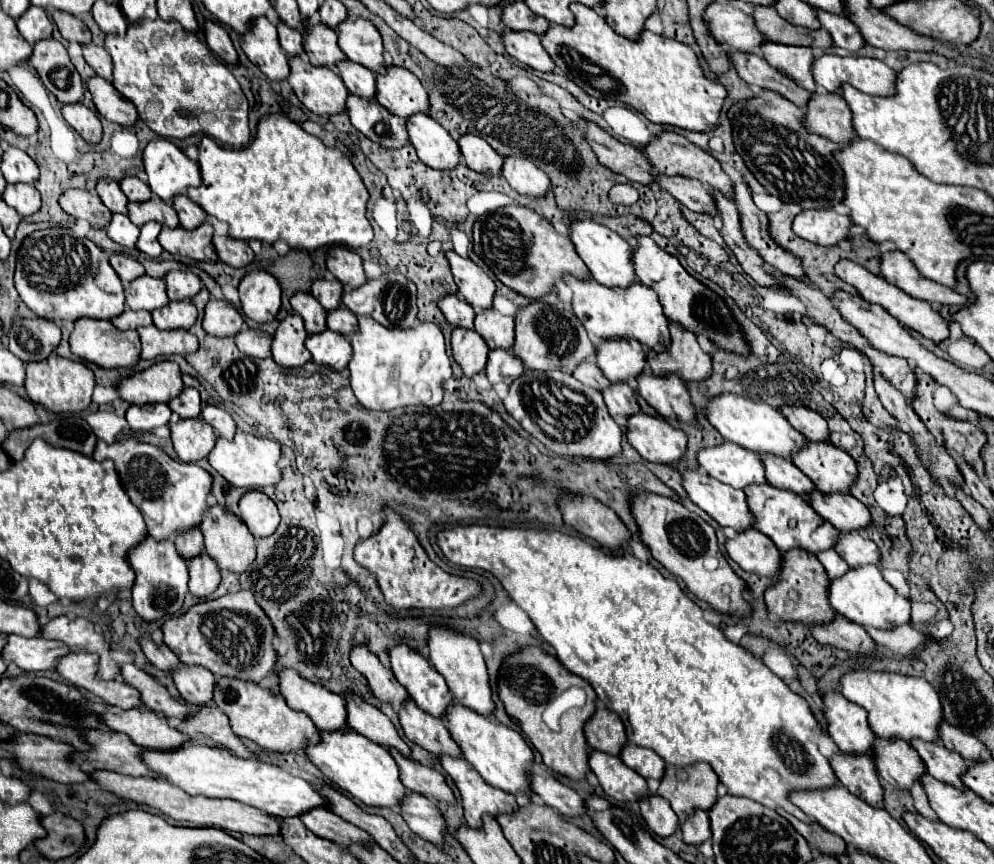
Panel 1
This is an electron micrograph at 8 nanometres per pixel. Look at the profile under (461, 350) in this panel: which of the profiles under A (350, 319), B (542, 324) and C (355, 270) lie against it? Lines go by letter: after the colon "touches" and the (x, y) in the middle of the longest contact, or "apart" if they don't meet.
A: apart
B: apart
C: apart

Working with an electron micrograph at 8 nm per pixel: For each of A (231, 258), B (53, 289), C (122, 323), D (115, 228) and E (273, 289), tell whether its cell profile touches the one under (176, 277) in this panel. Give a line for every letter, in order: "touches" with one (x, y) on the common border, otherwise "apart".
A: apart
B: apart
C: apart
D: apart
E: apart

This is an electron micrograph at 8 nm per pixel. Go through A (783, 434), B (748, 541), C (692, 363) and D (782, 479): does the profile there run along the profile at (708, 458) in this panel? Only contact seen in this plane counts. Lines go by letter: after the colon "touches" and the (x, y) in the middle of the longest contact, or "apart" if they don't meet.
A: touches (740, 445)
B: apart
C: apart
D: touches (763, 465)

